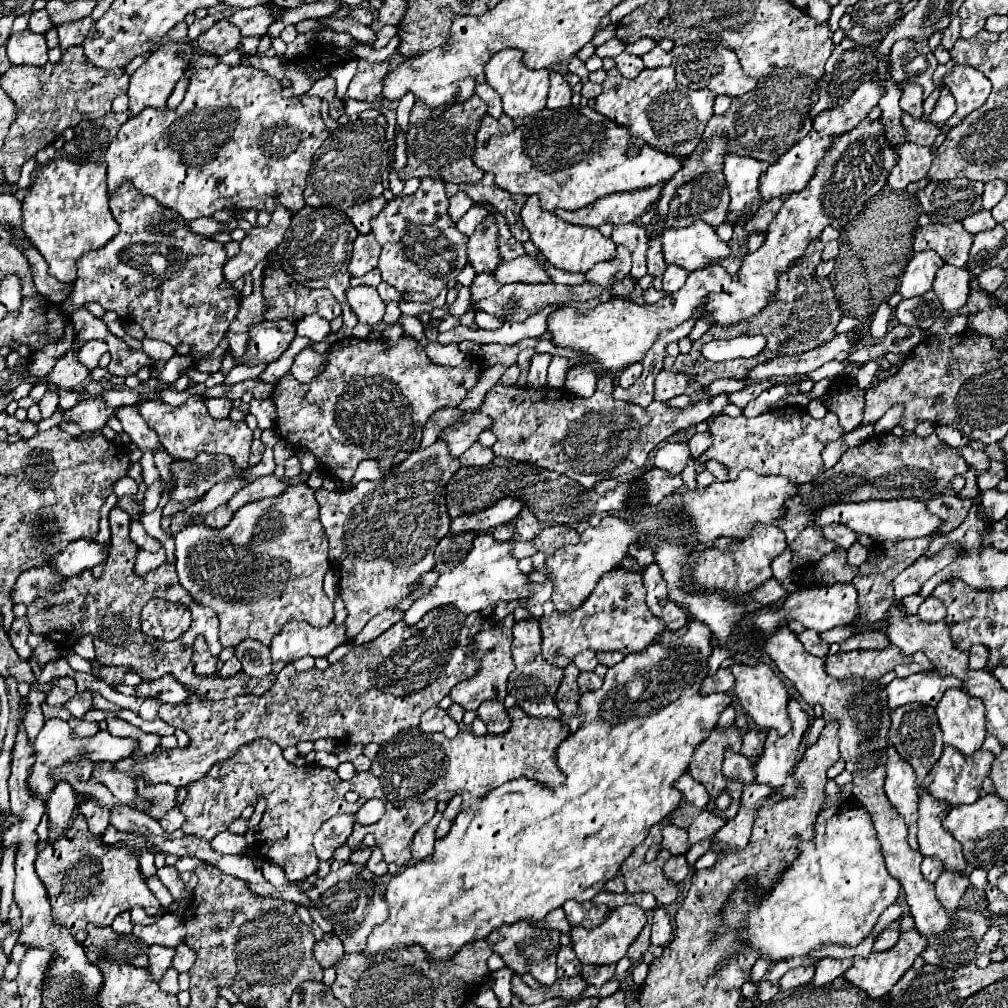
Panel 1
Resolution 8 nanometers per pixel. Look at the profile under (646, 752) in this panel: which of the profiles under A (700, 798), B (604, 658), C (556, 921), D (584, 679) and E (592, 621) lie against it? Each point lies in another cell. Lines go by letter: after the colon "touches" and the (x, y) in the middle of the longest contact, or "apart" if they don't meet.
A: touches (676, 787)
B: touches (617, 663)
C: touches (548, 913)
D: touches (594, 690)
E: touches (650, 645)

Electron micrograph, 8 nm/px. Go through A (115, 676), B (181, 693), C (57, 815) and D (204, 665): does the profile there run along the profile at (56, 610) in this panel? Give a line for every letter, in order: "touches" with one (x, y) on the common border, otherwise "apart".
A: touches (116, 666)
B: touches (167, 674)
C: apart
D: touches (192, 660)

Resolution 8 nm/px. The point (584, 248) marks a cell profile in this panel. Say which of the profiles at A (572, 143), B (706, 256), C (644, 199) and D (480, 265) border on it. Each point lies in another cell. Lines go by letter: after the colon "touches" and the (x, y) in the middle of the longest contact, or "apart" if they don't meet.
A: touches (540, 203)
B: apart
C: touches (572, 223)
D: apart

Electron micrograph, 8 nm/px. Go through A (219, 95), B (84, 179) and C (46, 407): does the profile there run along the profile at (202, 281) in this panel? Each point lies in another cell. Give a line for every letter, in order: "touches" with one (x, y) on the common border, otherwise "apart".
A: touches (151, 197)
B: touches (106, 243)
C: apart

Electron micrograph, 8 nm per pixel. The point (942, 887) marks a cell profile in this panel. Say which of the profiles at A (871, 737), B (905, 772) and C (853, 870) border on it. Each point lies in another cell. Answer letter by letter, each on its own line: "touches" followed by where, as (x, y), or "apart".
A: touches (941, 903)
B: apart
C: apart

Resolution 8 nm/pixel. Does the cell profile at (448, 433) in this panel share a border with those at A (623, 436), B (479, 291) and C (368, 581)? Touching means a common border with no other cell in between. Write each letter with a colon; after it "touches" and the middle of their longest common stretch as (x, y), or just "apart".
A: touches (488, 416)
B: apart
C: touches (446, 448)

